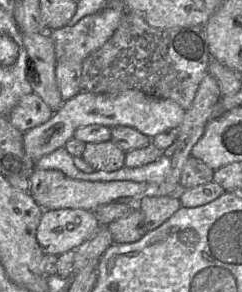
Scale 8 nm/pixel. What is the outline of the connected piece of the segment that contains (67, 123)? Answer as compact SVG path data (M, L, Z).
M125 90L114 94L94 94L79 92L65 101L44 124L34 127L23 134L23 147L35 163L41 157L64 147L73 138L74 132L88 125L109 127L128 126L137 129L151 139L167 129L179 128L186 111L171 99L156 98L138 90Z

